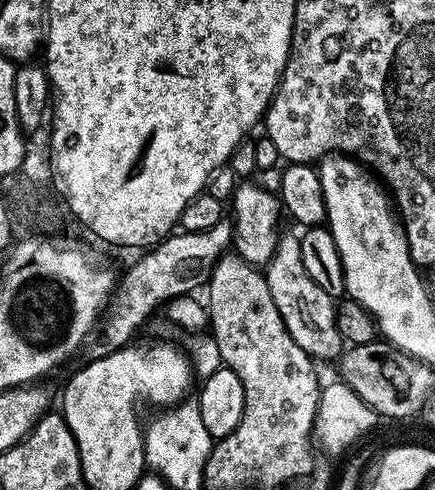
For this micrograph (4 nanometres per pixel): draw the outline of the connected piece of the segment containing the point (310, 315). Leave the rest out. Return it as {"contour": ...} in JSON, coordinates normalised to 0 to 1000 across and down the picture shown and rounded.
{"contour":[[[648,480],[639,488],[632,518],[607,541],[605,553],[614,592],[623,592],[623,608],[632,614],[669,690],[678,690],[678,698],[687,698],[687,706],[697,706],[701,720],[720,729],[722,737],[772,737],[789,716],[789,696],[779,665],[770,665],[770,612],[749,600],[743,584],[733,584],[706,561],[706,543],[697,543],[690,480]]]}

